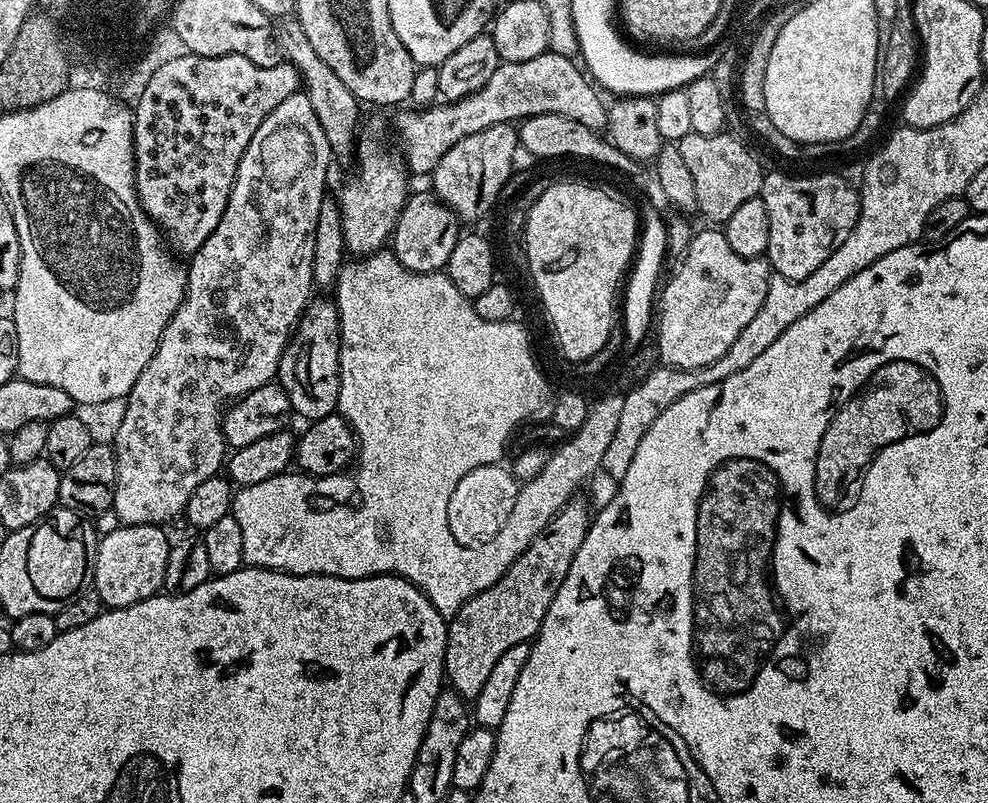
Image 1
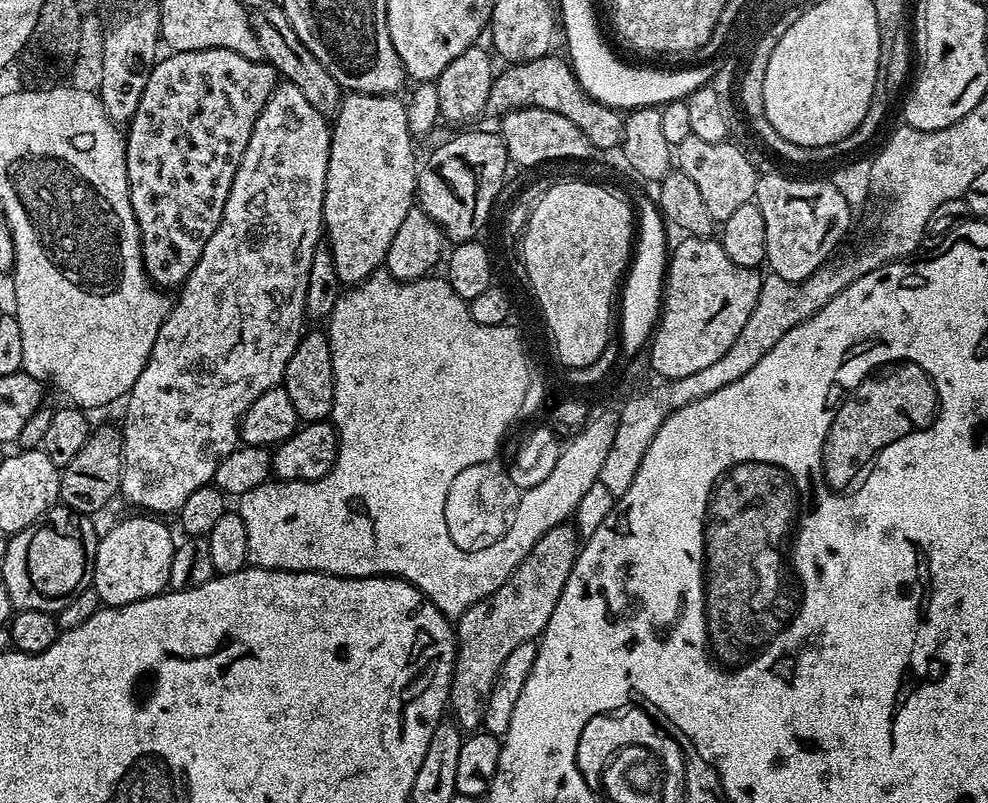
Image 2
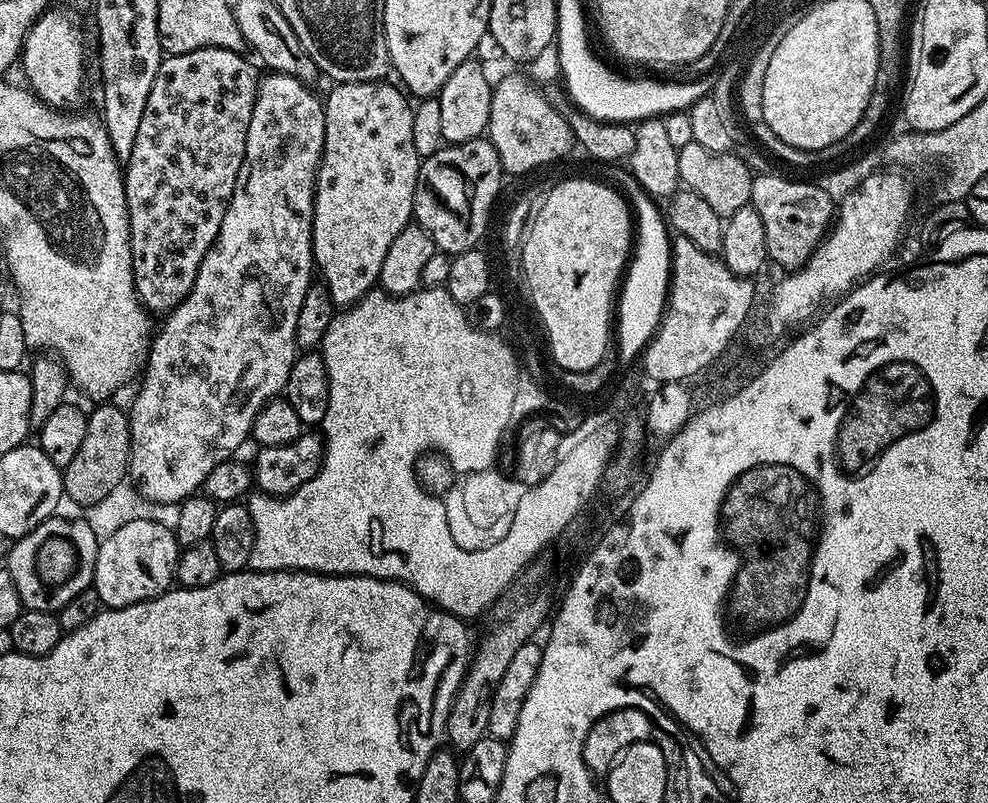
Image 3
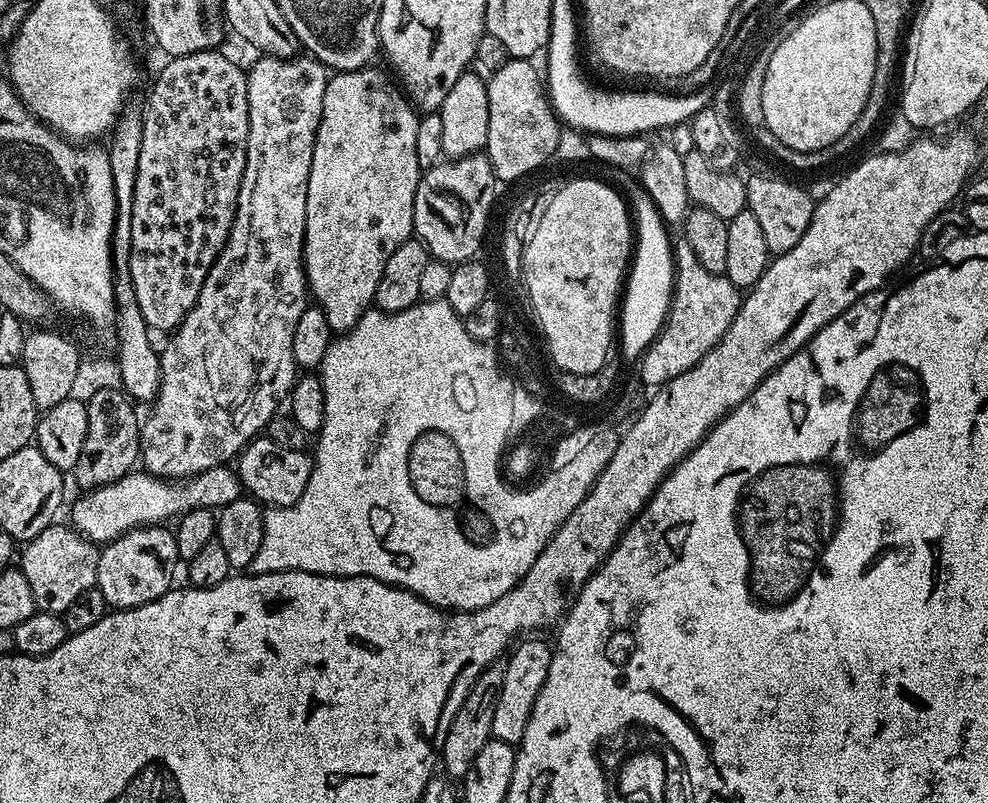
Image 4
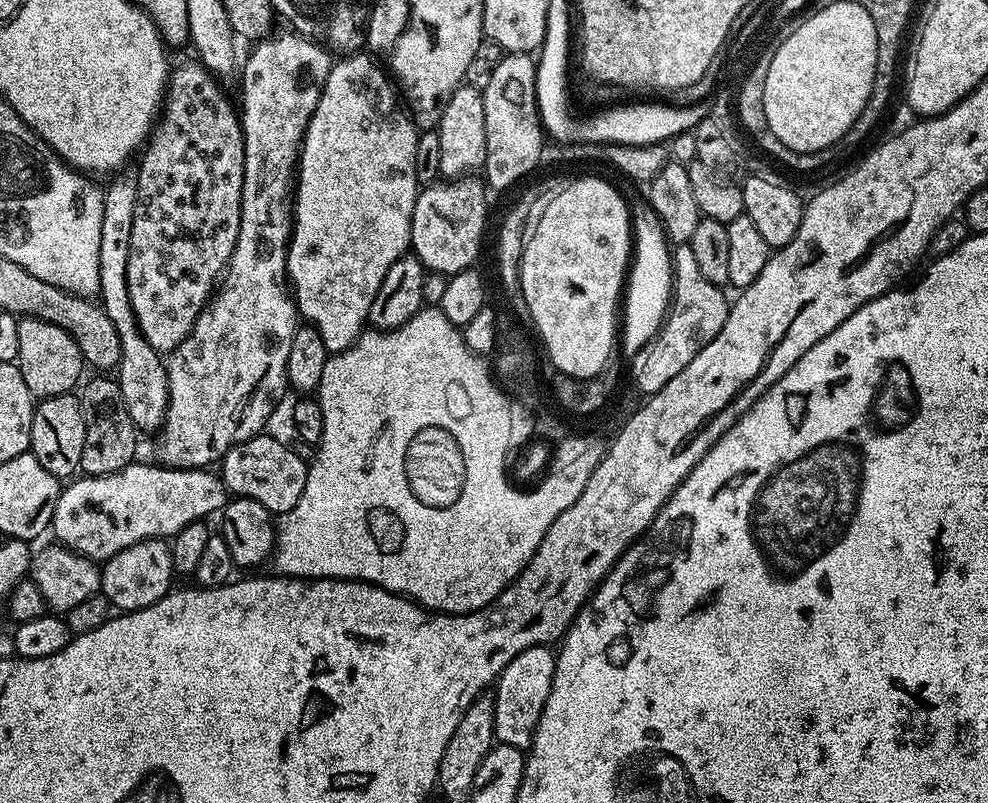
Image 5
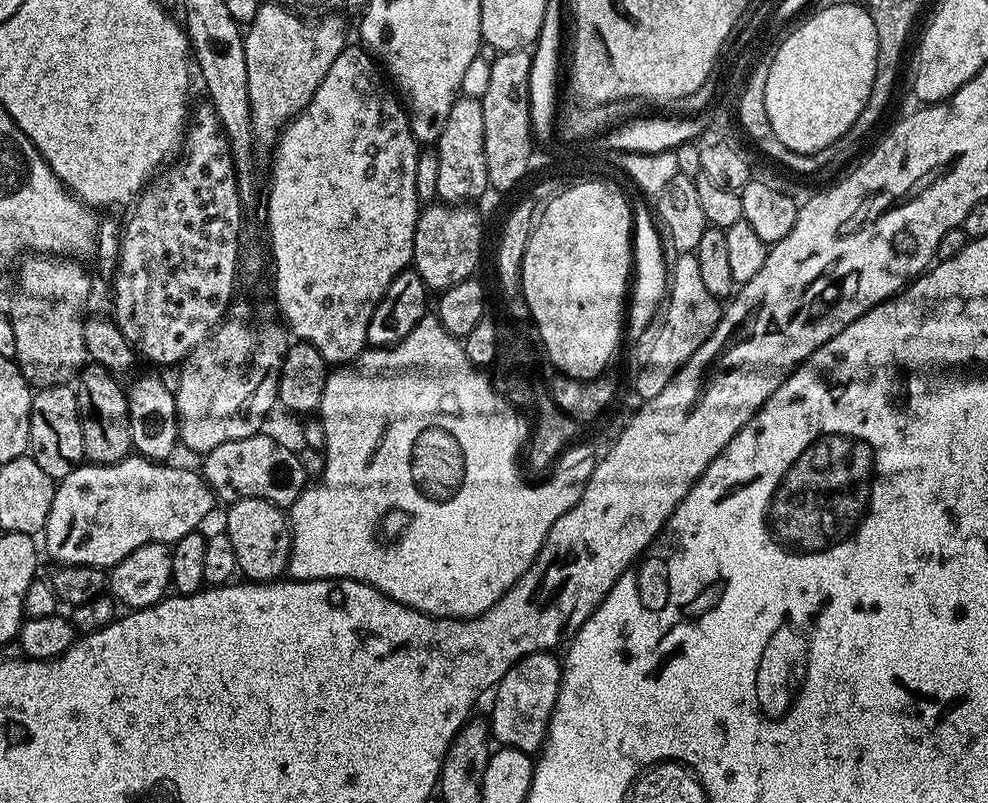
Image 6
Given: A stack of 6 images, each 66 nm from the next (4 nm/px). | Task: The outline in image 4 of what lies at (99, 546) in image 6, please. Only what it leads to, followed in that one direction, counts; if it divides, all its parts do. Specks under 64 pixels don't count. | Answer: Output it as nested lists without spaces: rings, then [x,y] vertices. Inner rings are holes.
[[[219,464],[192,475],[185,480],[164,480],[142,470],[125,475],[118,482],[85,491],[72,508],[71,525],[80,535],[95,544],[116,540],[131,529],[158,526],[184,515],[190,510],[210,508],[219,510],[241,499],[244,489],[237,471]]]

